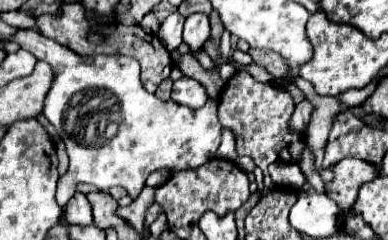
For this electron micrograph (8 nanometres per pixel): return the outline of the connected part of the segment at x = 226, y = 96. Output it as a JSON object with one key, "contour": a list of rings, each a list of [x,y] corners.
{"contour":[[[239,71],[227,83],[219,97],[219,121],[225,129],[233,131],[237,141],[237,155],[249,155],[265,173],[265,185],[273,185],[267,165],[275,161],[297,163],[305,147],[303,135],[289,131],[289,119],[293,115],[295,101],[287,91],[273,89],[269,83],[255,81],[249,73]]]}

